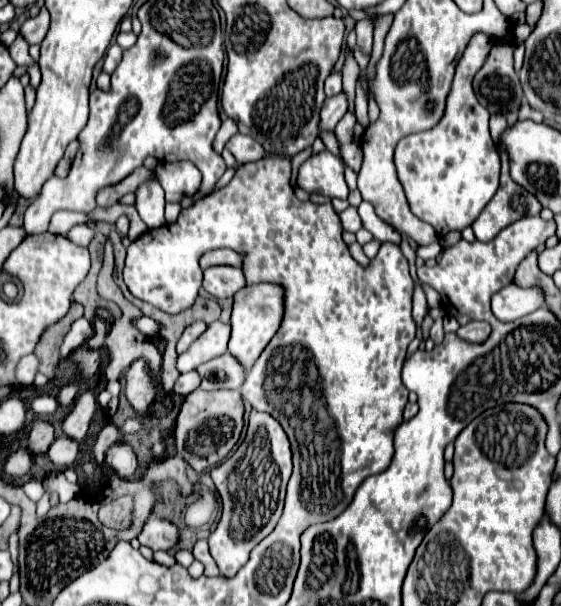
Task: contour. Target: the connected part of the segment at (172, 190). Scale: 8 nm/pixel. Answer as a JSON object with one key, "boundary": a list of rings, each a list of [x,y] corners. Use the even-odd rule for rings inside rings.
{"boundary":[[[170,162],[156,166],[156,180],[166,192],[166,202],[180,202],[186,194],[188,198],[198,192],[200,172],[192,162]]]}

